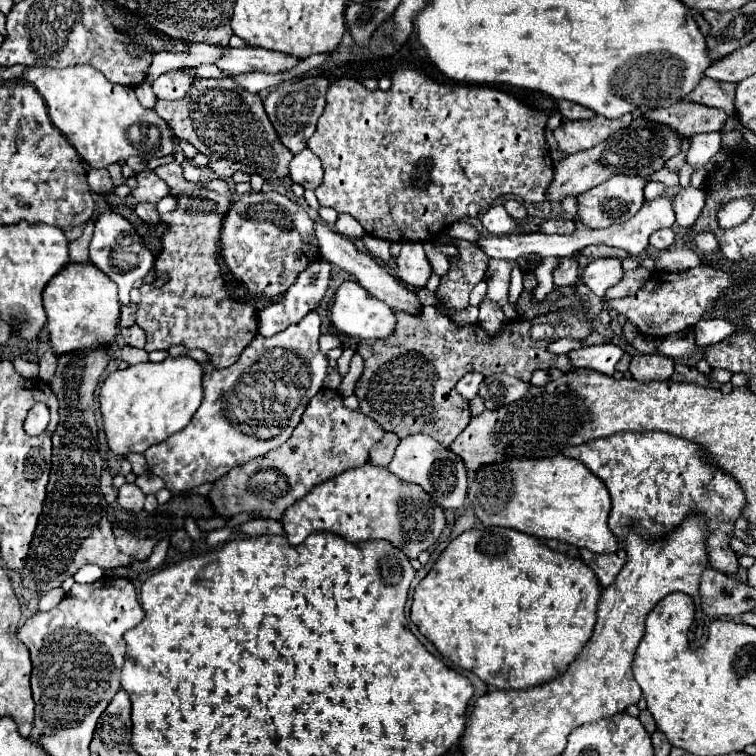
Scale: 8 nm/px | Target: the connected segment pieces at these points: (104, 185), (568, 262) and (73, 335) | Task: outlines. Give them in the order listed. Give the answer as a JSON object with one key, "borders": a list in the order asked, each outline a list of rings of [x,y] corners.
{"borders":[[[[90,169],[86,177],[88,177],[90,191],[94,191],[98,195],[112,195],[114,193],[114,181],[106,169]]],[[[560,257],[558,267],[554,269],[554,285],[574,285],[578,279],[578,263],[574,257]]],[[[68,263],[44,287],[44,309],[54,353],[62,355],[86,347],[108,347],[114,341],[120,301],[112,279],[106,279],[94,263]]]]}

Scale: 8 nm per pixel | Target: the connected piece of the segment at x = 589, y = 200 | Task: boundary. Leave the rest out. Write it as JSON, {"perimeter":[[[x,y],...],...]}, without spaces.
{"perimeter":[[[614,175],[612,179],[588,189],[586,193],[578,195],[578,219],[590,229],[606,229],[614,223],[624,223],[626,219],[634,217],[636,211],[644,205],[644,177],[628,177],[628,175]]]}

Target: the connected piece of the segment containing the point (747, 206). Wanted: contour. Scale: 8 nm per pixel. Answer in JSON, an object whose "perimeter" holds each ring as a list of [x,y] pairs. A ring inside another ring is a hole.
{"perimeter":[[[736,199],[736,201],[730,201],[730,203],[726,203],[726,207],[720,209],[718,225],[722,229],[736,227],[736,225],[740,225],[742,221],[746,221],[750,217],[752,209],[754,209],[754,199]],[[722,211],[726,211],[726,215],[722,215]]]}

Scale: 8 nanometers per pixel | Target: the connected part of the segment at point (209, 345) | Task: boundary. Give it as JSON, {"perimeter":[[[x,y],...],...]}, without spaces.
{"perimeter":[[[178,163],[160,165],[154,169],[170,187],[176,199],[176,209],[162,215],[166,231],[160,239],[162,251],[156,255],[156,277],[168,275],[162,287],[152,287],[142,293],[136,311],[136,325],[146,331],[146,351],[184,345],[186,349],[202,349],[210,355],[216,367],[230,367],[244,347],[258,335],[258,309],[232,297],[232,289],[220,267],[220,229],[232,205],[232,189],[224,179],[208,183],[190,183],[184,179]]]}

